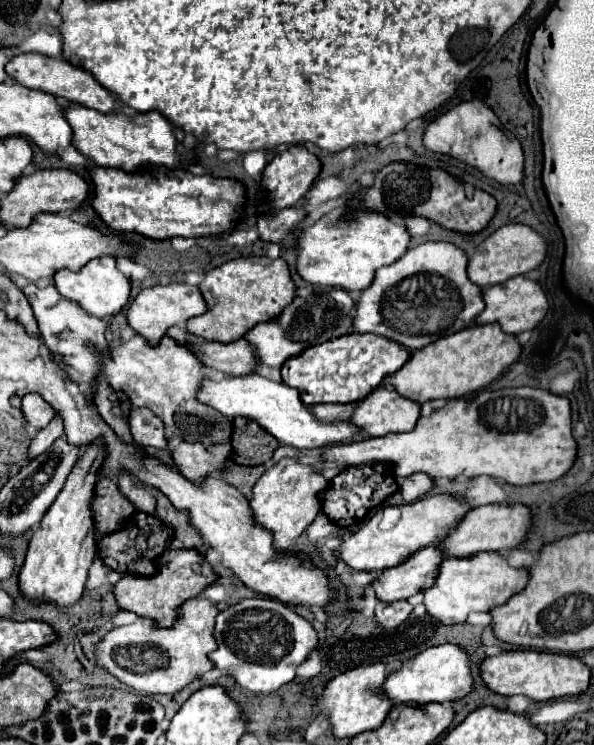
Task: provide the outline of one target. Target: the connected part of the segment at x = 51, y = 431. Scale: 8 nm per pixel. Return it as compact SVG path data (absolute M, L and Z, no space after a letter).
M56 412L56 416L54 416L54 420L46 426L46 428L42 428L42 430L38 430L38 434L32 438L32 444L30 444L30 458L36 458L38 454L42 454L58 436L62 436L64 434L64 428L62 428L62 418L58 416L58 412Z

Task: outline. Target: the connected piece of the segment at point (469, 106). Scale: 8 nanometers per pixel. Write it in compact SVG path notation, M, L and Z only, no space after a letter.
M480 100L460 102L452 110L440 114L424 134L424 146L432 152L452 154L458 160L464 160L466 164L478 168L488 178L500 182L500 184L518 184L524 176L524 152L516 138L506 134L500 126L498 116L490 106L486 106Z

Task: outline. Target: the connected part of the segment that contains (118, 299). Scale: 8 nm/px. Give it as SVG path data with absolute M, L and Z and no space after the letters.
M108 256L90 260L86 266L82 266L80 272L60 270L60 272L56 272L54 282L56 282L58 292L66 300L78 302L78 306L82 306L82 310L86 310L86 312L90 312L90 316L98 316L98 318L118 314L128 304L128 298L130 298L130 280L116 268L116 260L108 258Z

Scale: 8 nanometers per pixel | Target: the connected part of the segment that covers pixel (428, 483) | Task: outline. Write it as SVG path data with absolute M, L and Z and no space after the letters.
M414 474L400 482L400 494L402 494L404 502L414 502L414 500L426 496L432 488L434 488L434 480L430 480L430 476L426 476L426 474Z

